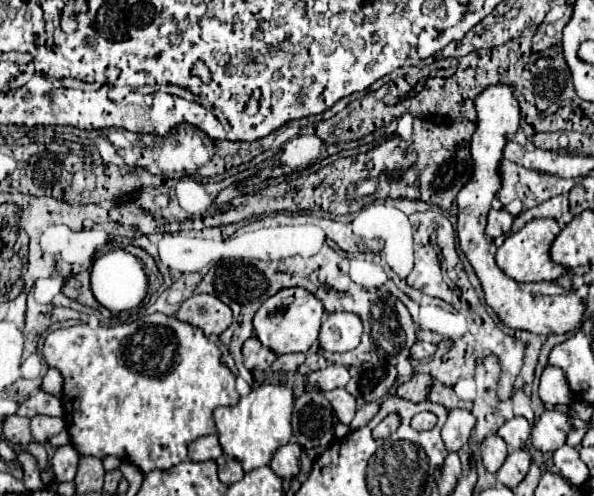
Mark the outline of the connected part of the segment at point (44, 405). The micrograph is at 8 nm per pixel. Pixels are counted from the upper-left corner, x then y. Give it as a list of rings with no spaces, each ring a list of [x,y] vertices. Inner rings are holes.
[[[40,389],[36,395],[28,397],[24,403],[20,403],[16,413],[32,419],[34,415],[56,415],[56,417],[60,417],[64,411],[62,411],[62,401],[58,397],[44,393]]]

